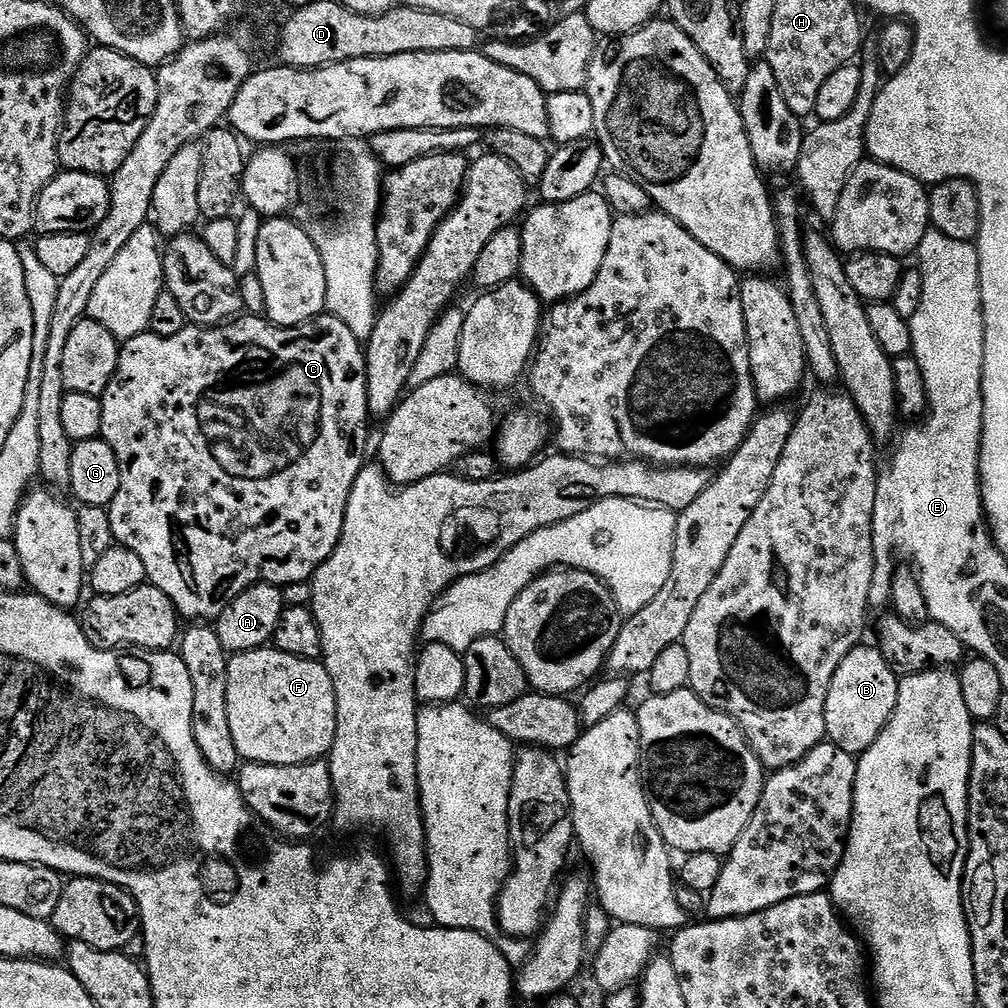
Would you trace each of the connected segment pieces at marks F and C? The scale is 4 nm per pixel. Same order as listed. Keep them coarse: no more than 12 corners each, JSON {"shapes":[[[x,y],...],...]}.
{"shapes":[[[274,646],[228,661],[241,761],[327,757],[334,682]],[[327,314],[123,341],[116,544],[188,622],[340,545],[370,429]]]}

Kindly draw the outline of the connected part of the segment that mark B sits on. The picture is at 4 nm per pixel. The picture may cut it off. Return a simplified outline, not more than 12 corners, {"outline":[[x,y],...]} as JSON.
{"outline":[[854,647],[826,694],[827,739],[859,757],[894,714],[898,674]]}

